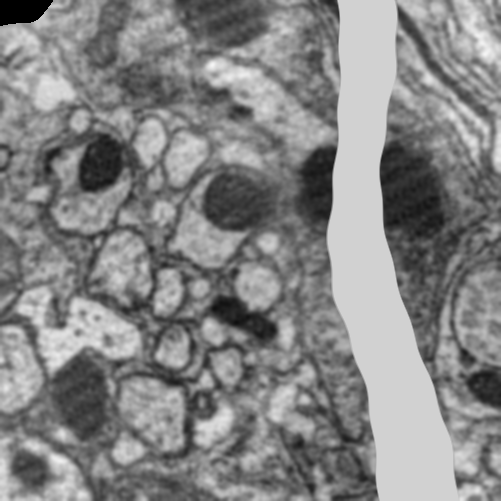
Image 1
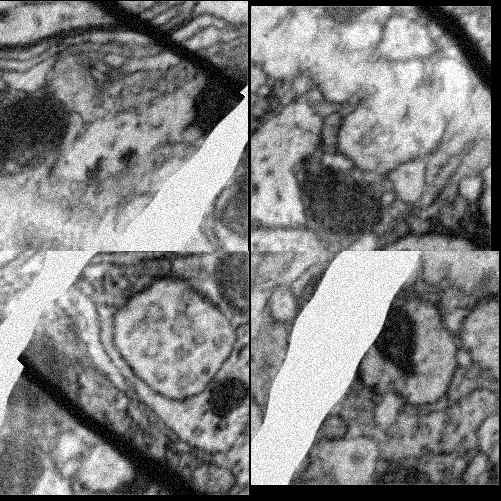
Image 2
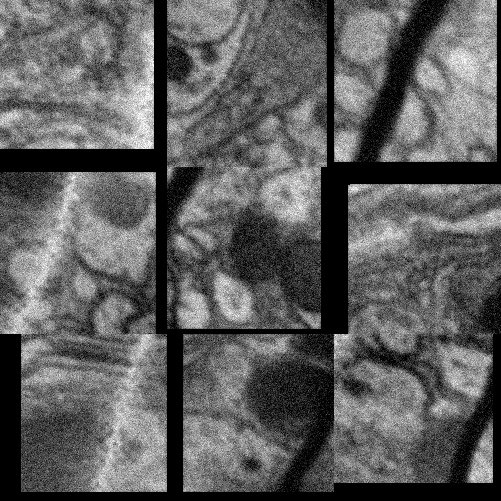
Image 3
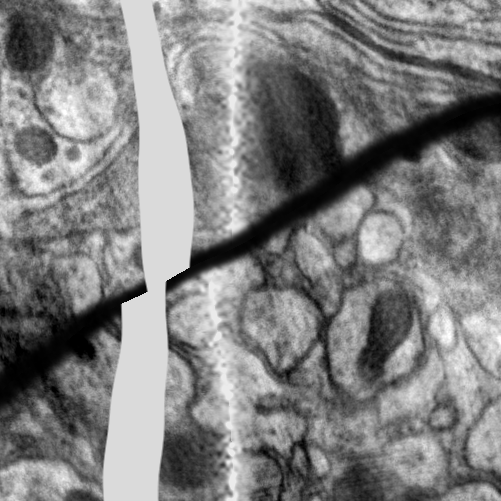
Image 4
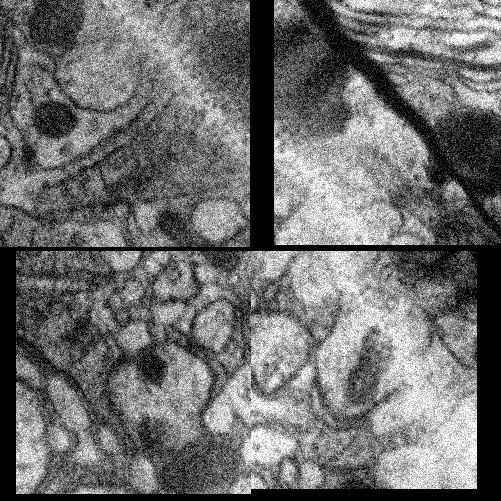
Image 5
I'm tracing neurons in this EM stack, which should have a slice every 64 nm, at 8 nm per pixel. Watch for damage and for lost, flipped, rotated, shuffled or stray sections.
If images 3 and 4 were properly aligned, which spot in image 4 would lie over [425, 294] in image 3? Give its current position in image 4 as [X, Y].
[174, 58]

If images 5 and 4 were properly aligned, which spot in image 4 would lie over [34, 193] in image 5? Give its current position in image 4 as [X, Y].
[14, 220]

